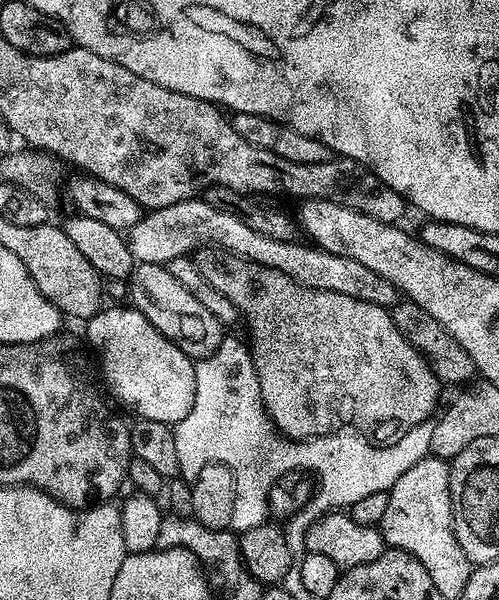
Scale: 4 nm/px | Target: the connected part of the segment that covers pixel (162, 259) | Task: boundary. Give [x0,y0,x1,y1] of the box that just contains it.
[126,199,398,307]

